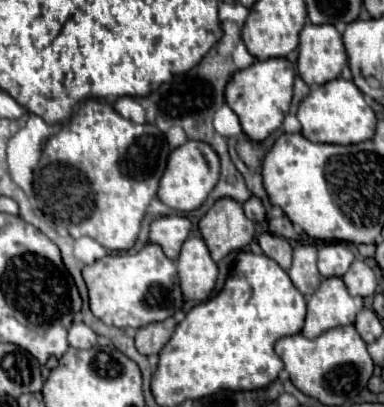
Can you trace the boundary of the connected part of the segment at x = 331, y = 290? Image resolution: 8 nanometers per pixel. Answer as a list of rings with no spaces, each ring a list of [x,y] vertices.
[[[328,277],[308,299],[308,313],[302,335],[314,339],[326,329],[350,325],[354,323],[354,317],[360,309],[362,297],[350,297],[340,277]]]

